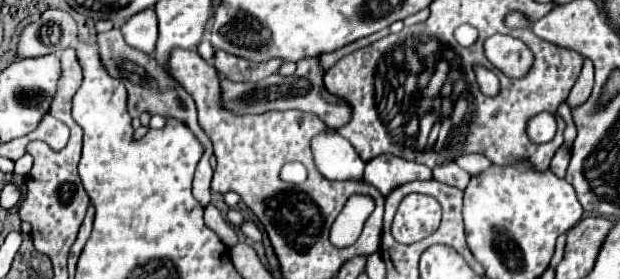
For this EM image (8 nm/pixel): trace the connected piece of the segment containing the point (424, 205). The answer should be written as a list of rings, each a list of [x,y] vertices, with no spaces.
[[[408,195],[402,199],[392,223],[392,235],[400,243],[416,243],[432,235],[440,225],[442,209],[430,195]]]

